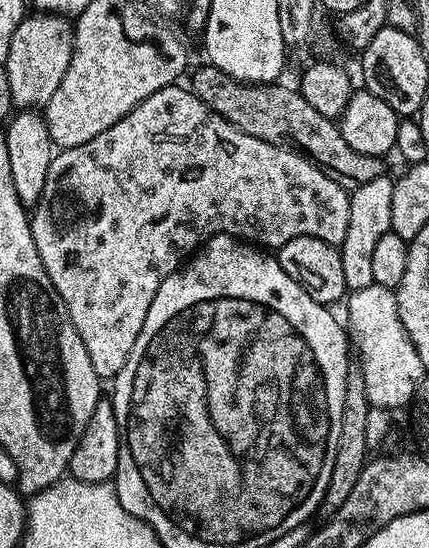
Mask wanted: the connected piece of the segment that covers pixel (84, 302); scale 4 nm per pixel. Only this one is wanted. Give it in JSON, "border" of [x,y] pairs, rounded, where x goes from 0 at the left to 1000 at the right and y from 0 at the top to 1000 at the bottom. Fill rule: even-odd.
{"border":[[[403,151],[331,181],[331,188],[322,188],[294,212],[275,217],[266,232],[238,239],[238,246],[219,246],[219,254],[179,272],[142,272],[124,285],[112,307],[100,372],[72,401],[75,427],[89,451],[89,465],[98,473],[98,487],[107,487],[117,516],[126,516],[135,538],[154,553],[163,582],[182,611],[191,611],[191,626],[200,626],[200,641],[210,648],[210,662],[219,662],[219,677],[235,692],[261,692],[284,677],[284,670],[294,670],[294,655],[303,655],[303,641],[331,604],[331,589],[340,589],[340,568],[350,568],[350,553],[359,553],[359,538],[368,538],[373,518],[394,502],[413,496],[431,471],[450,458],[464,456],[487,432],[524,425],[606,451],[650,451],[676,443],[676,436],[723,429],[790,451],[807,432],[807,414],[816,407],[814,358],[814,347],[779,334],[779,327],[769,327],[697,279],[683,279],[678,272],[650,272],[611,254],[592,254],[592,246],[573,246],[517,210],[501,206],[487,192],[471,188],[471,181],[452,175],[445,161],[429,157],[427,162],[420,151]]]}

